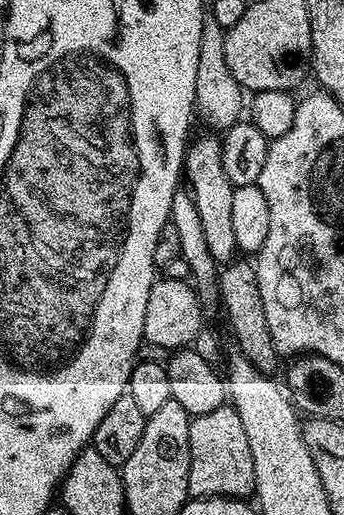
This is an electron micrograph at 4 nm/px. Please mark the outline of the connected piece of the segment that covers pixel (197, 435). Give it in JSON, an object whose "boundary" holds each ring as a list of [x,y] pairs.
{"boundary":[[[223,406],[219,410],[211,410],[211,414],[194,416],[189,422],[189,445],[191,446],[191,470],[189,471],[189,495],[193,498],[202,496],[232,496],[234,498],[249,498],[254,495],[255,466],[251,462],[251,445],[247,442],[247,433],[243,430],[243,422],[239,422],[239,414],[231,406]]]}

